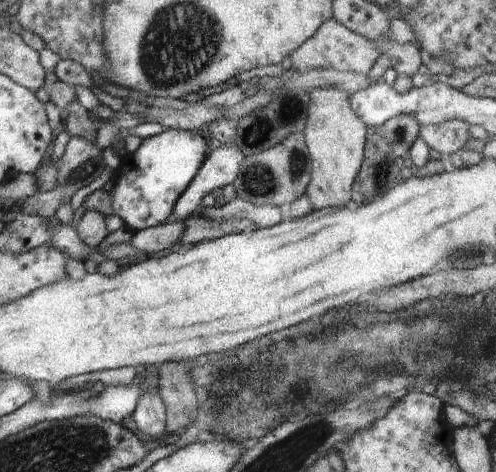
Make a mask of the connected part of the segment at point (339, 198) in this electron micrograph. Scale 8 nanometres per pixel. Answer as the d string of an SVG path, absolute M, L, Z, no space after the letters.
M312 88L309 91L308 118L303 130L312 162L306 194L316 209L344 208L350 202L350 190L363 163L368 127L352 110L348 94L336 88Z

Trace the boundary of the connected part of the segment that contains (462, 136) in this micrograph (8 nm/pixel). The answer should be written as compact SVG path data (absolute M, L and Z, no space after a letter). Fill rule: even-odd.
M452 120L420 127L419 138L422 138L428 148L441 154L454 154L464 148L471 138L468 134L469 124Z

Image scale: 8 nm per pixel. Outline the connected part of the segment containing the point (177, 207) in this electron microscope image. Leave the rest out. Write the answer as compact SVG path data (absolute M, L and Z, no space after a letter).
M236 145L209 151L188 188L176 200L172 214L180 221L198 214L204 196L219 193L223 186L233 184L242 160L244 156Z

